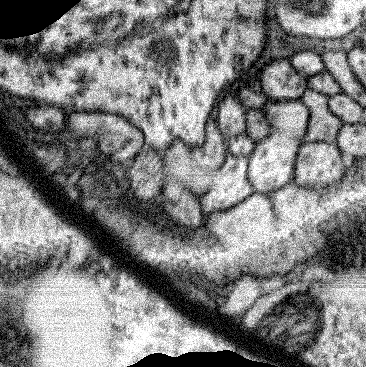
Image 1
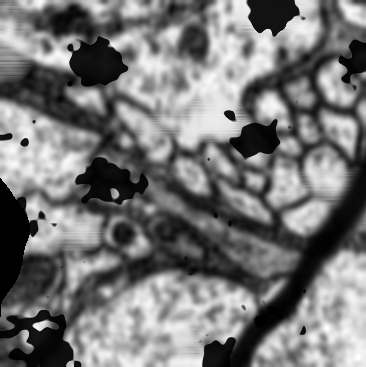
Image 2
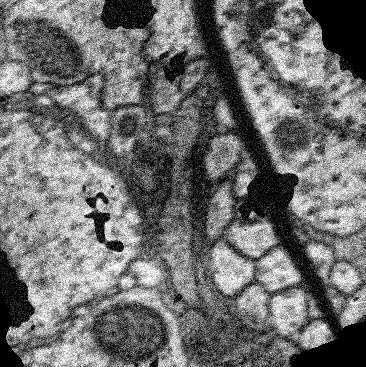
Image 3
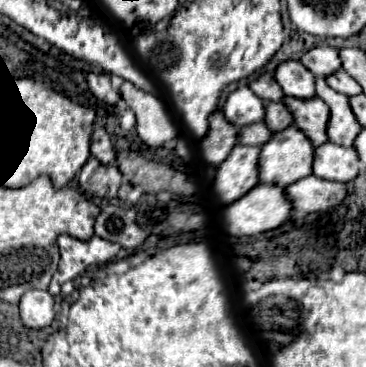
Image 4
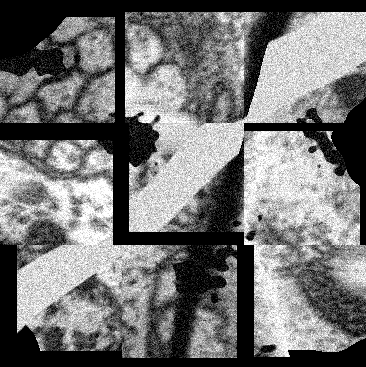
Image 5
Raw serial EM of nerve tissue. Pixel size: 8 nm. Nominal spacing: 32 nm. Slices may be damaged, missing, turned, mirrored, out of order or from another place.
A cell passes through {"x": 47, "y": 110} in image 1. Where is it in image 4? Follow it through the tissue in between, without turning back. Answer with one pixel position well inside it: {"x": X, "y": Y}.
{"x": 101, "y": 85}

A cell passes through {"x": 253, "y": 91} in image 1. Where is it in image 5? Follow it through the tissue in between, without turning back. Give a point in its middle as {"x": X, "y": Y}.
{"x": 38, "y": 145}

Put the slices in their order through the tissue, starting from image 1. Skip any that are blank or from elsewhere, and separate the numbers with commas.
1, 2, 3, 4, 5

